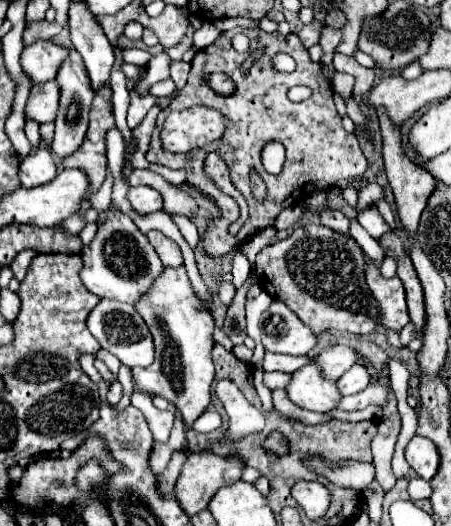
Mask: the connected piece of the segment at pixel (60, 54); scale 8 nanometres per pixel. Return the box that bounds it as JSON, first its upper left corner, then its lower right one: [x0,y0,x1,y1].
[20,40,64,84]

